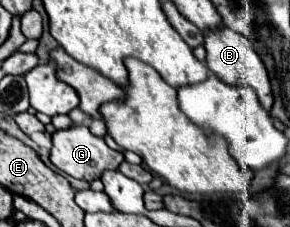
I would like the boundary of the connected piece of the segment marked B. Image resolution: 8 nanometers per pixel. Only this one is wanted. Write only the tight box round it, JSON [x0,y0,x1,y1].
[204,27,272,111]

